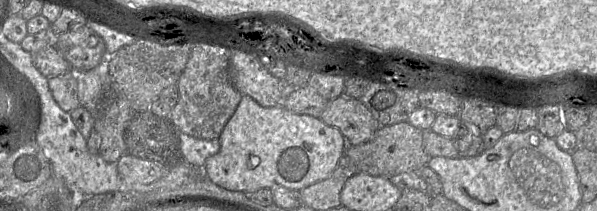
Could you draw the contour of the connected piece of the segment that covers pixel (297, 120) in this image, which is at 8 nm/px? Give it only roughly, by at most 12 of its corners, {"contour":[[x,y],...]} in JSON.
{"contour":[[242,95],[204,164],[241,192],[302,190],[348,146],[320,117]]}

